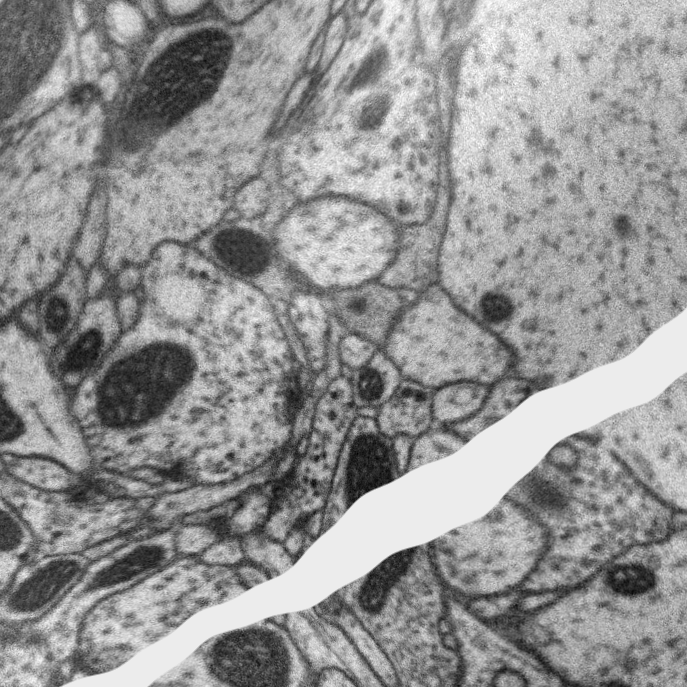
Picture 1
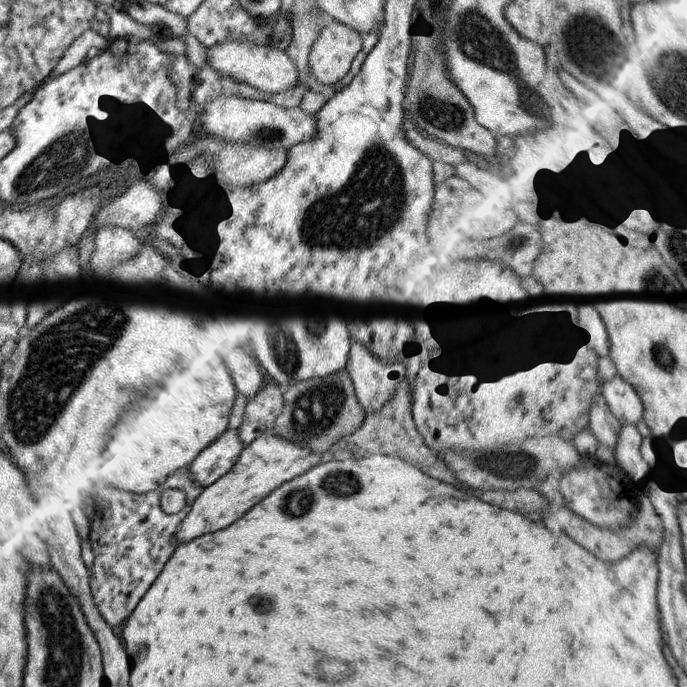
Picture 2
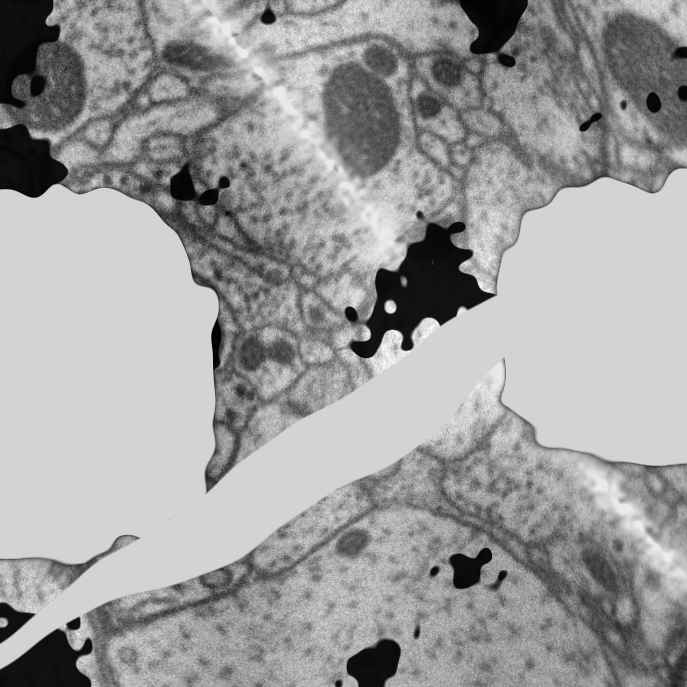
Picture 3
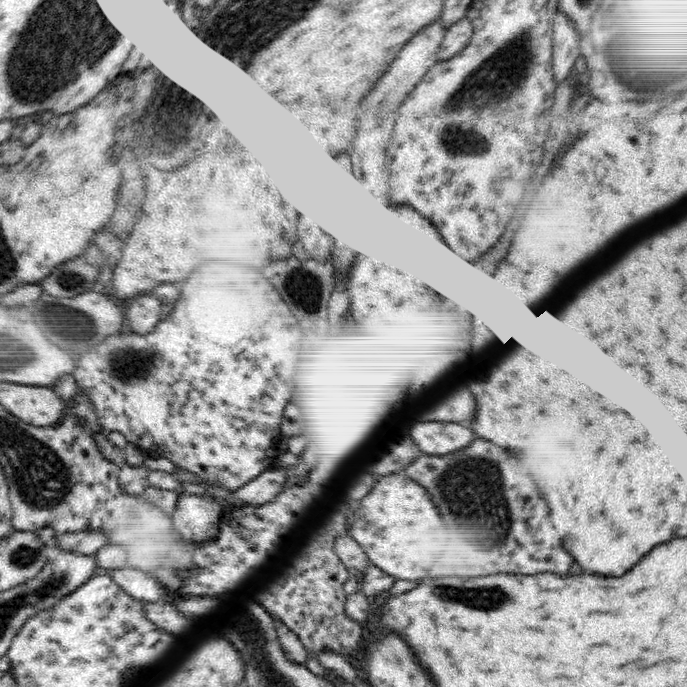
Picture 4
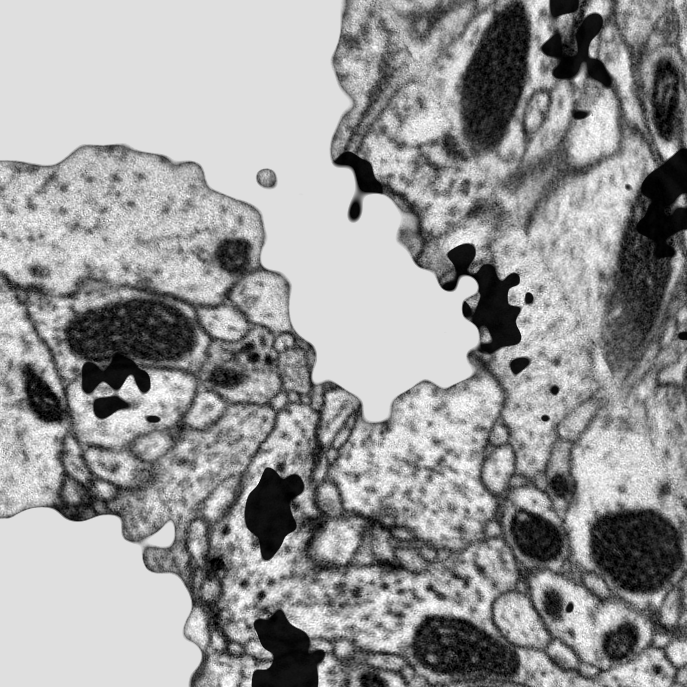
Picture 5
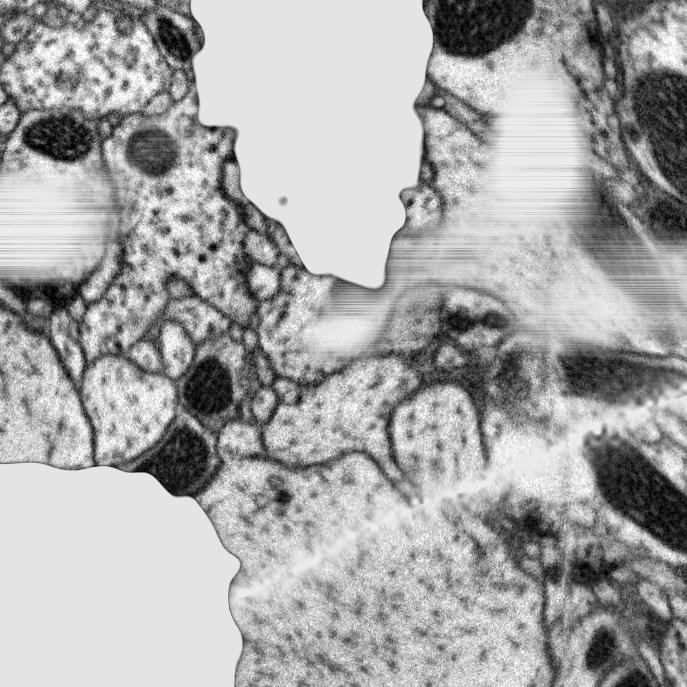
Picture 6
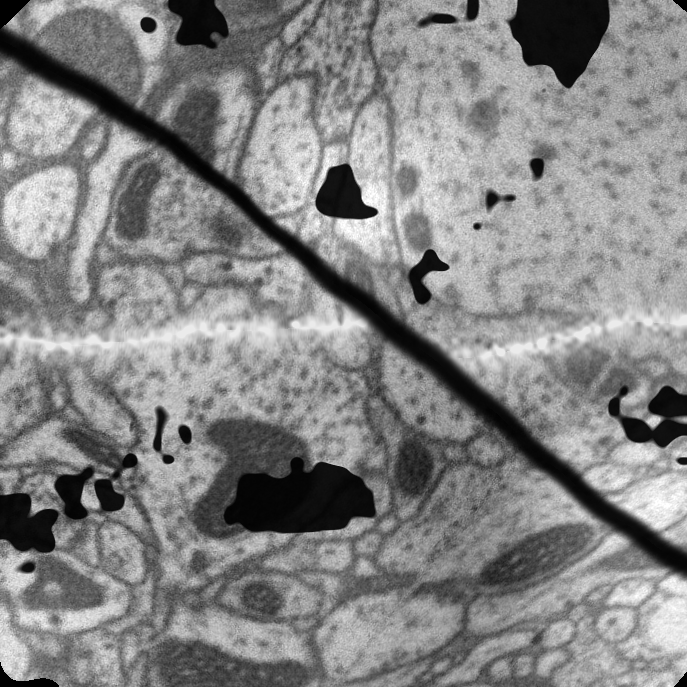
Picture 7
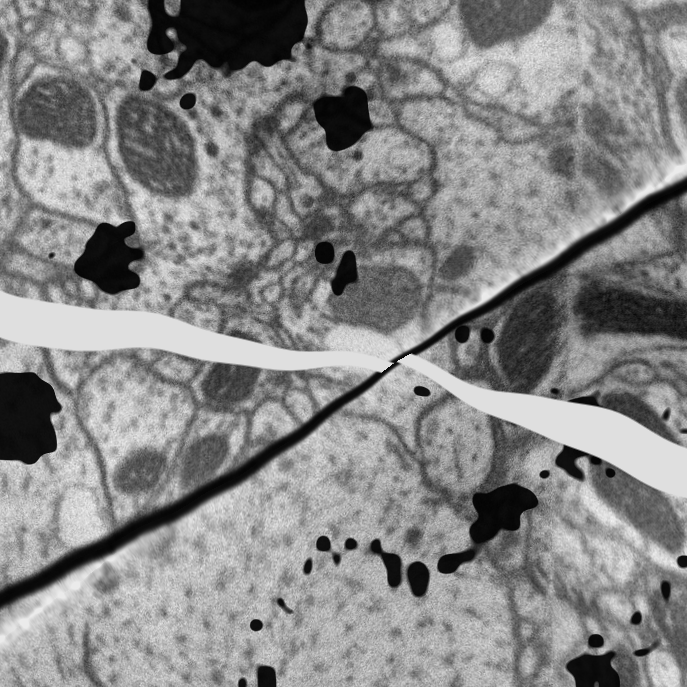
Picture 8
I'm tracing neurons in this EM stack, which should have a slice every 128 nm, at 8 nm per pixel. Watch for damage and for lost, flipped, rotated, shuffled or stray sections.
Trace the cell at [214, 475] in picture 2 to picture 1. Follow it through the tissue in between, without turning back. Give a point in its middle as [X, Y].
[453, 402]

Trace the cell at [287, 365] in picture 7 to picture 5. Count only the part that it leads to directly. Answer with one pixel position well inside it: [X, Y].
[411, 457]

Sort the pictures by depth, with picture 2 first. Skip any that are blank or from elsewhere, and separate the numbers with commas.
2, 7, 3, 1, 4, 5, 6, 8

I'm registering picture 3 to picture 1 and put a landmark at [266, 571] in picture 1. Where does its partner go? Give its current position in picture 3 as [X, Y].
[103, 134]

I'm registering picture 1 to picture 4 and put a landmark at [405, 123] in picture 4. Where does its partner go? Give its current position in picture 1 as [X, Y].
[312, 134]

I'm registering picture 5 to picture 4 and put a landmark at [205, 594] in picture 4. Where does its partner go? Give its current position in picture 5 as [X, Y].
[238, 605]

